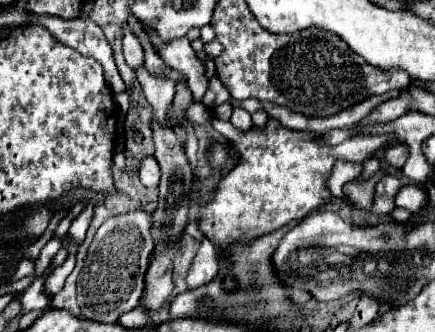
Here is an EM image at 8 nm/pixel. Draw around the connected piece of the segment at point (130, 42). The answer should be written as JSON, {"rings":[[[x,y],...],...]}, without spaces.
{"rings":[[[127,28],[127,34],[123,34],[123,54],[125,54],[125,62],[133,70],[139,70],[145,64],[145,60],[143,60],[143,48],[141,48],[139,40],[131,34],[129,28]]]}

